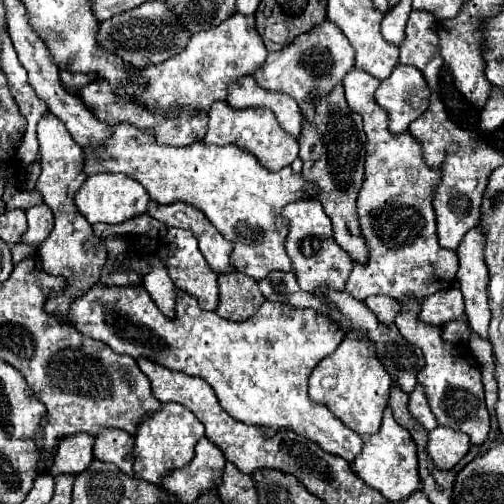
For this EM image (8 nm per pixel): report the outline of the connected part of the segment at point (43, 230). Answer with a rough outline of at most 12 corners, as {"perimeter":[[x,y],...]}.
{"perimeter":[[45,203],[29,207],[21,243],[37,247],[53,229]]}

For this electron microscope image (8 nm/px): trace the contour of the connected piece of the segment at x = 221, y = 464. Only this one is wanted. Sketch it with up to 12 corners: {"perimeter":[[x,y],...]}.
{"perimeter":[[203,437],[195,459],[163,479],[183,503],[193,503],[225,469],[225,455]]}

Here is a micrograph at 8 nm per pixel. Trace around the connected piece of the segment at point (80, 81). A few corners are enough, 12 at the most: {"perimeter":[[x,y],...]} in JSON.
{"perimeter":[[65,67],[59,69],[61,81],[77,91],[95,79],[95,75],[71,73]]}

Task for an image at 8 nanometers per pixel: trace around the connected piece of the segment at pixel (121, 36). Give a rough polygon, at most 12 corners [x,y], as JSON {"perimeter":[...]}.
{"perimeter":[[165,1],[101,23],[97,45],[129,67],[181,53],[191,33]]}

